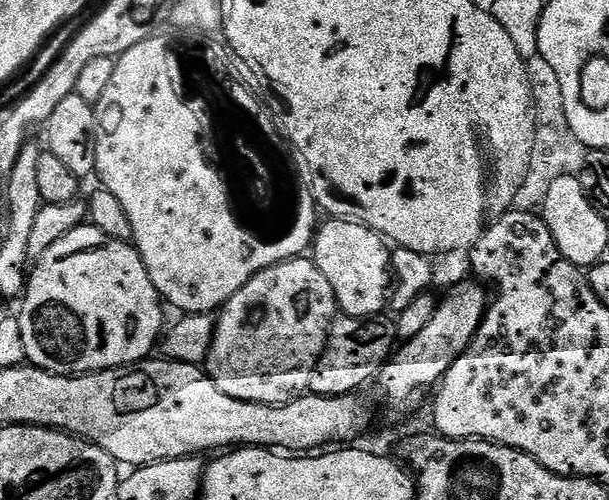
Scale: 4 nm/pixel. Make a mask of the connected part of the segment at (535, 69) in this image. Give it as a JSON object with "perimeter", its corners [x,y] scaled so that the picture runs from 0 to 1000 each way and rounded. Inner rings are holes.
{"perimeter":[[[885,110],[865,120],[865,146],[877,186],[878,224],[883,230],[883,266],[878,274],[869,348],[856,370],[856,380],[844,392],[842,416],[854,426],[885,424],[898,402],[906,366],[920,356],[957,348],[967,328],[969,308],[933,242],[920,154],[908,132]]]}

